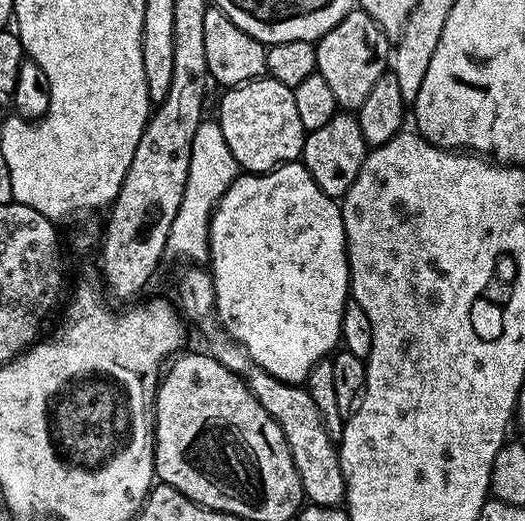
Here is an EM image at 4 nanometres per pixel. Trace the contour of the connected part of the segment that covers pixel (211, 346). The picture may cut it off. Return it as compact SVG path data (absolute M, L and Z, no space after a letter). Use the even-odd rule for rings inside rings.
M187 263L184 266L179 273L179 301L177 300L182 316L192 326L195 324L199 328L200 335L207 340L206 352L217 359L221 367L229 367L229 371L237 374L247 384L257 403L261 403L261 407L265 407L265 411L273 415L289 443L304 498L313 505L339 505L344 500L347 488L343 482L339 450L336 442L325 431L319 408L303 385L290 385L257 367L251 356L224 331L223 324L219 322L219 314L215 312L215 284L210 268L197 263Z

